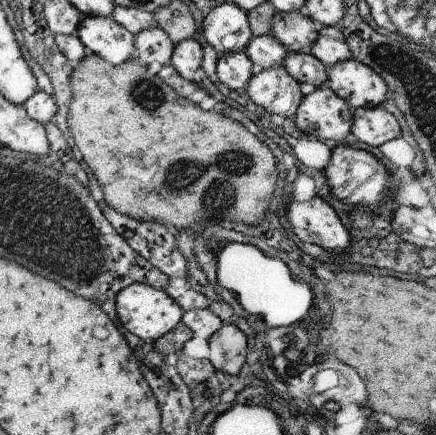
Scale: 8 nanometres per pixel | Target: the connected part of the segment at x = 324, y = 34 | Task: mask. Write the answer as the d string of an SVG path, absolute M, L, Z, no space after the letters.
M319 26L319 38L311 46L311 54L325 64L325 68L333 68L337 62L345 62L351 58L351 50L345 42L345 34L337 26Z

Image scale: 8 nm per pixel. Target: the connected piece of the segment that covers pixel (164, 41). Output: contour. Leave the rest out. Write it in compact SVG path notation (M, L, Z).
M147 28L135 34L133 42L137 50L137 58L141 58L145 64L149 62L159 62L161 66L171 64L171 54L173 54L173 40L163 28Z

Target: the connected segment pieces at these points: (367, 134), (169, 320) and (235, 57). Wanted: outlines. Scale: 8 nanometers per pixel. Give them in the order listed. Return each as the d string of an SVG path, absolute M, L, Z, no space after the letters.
M383 106L355 108L351 134L363 144L379 148L399 134L399 126Z
M133 284L133 286L127 286L125 290L121 290L115 298L115 308L117 308L115 316L119 318L119 324L123 324L125 330L129 330L137 338L141 338L145 344L153 344L153 342L161 340L181 320L179 304L175 304L175 300L165 290L157 290L147 284Z
M241 52L241 54L223 54L217 60L217 78L223 82L229 90L235 92L245 92L249 86L249 80L253 78L253 72L257 68L253 66L251 58Z

